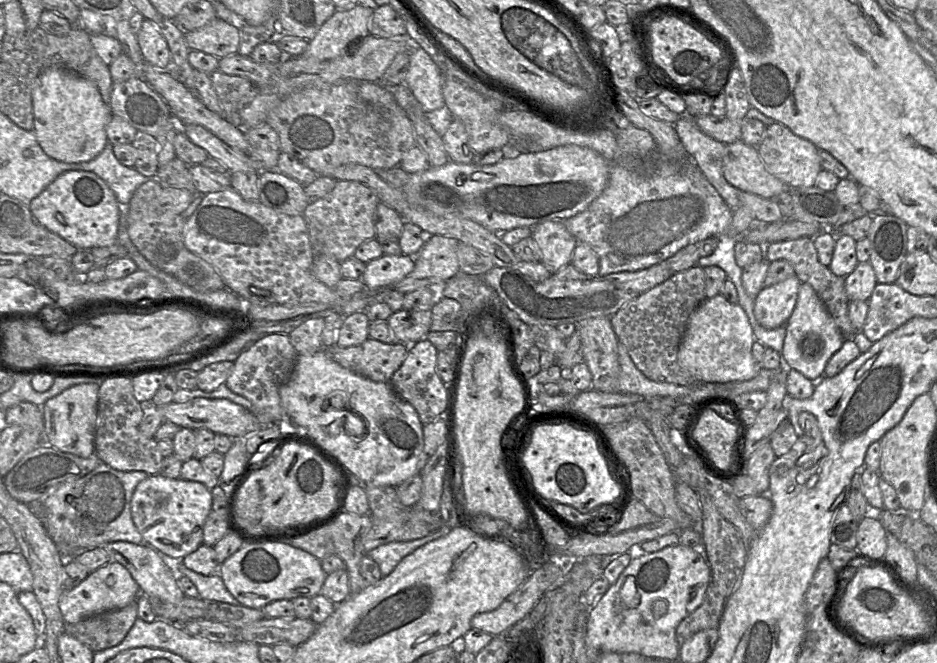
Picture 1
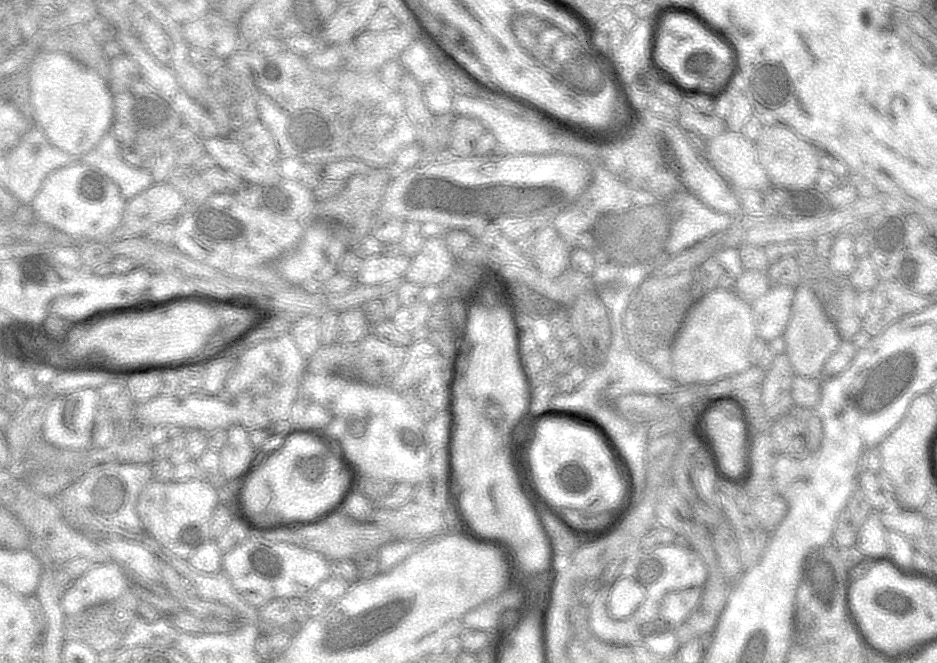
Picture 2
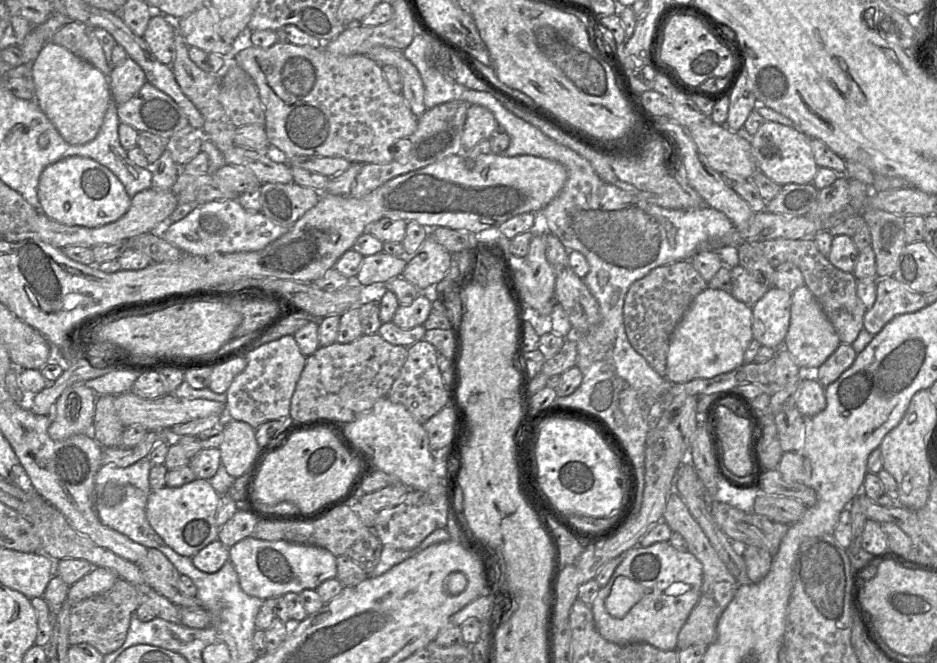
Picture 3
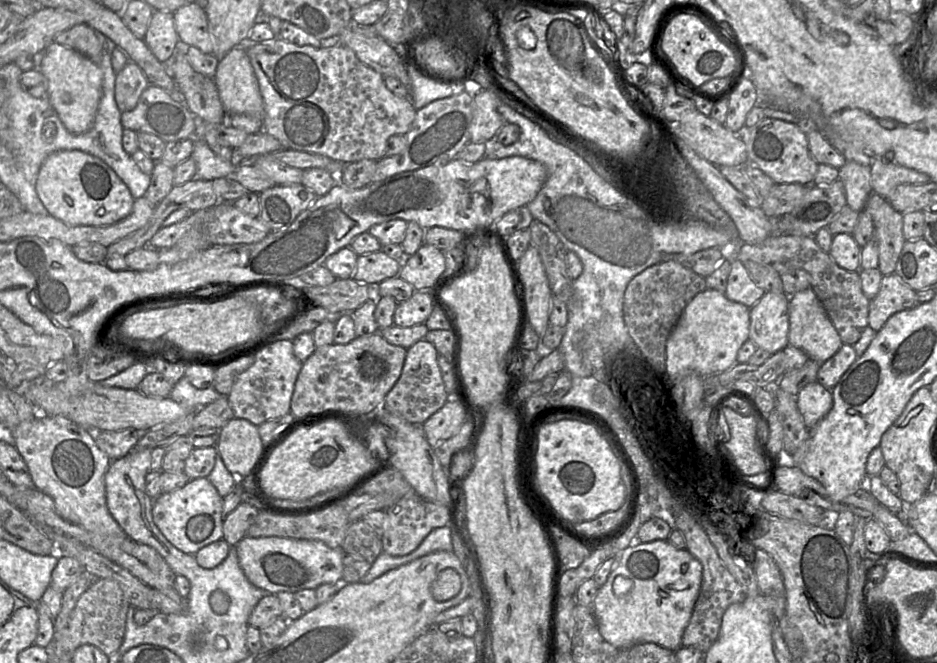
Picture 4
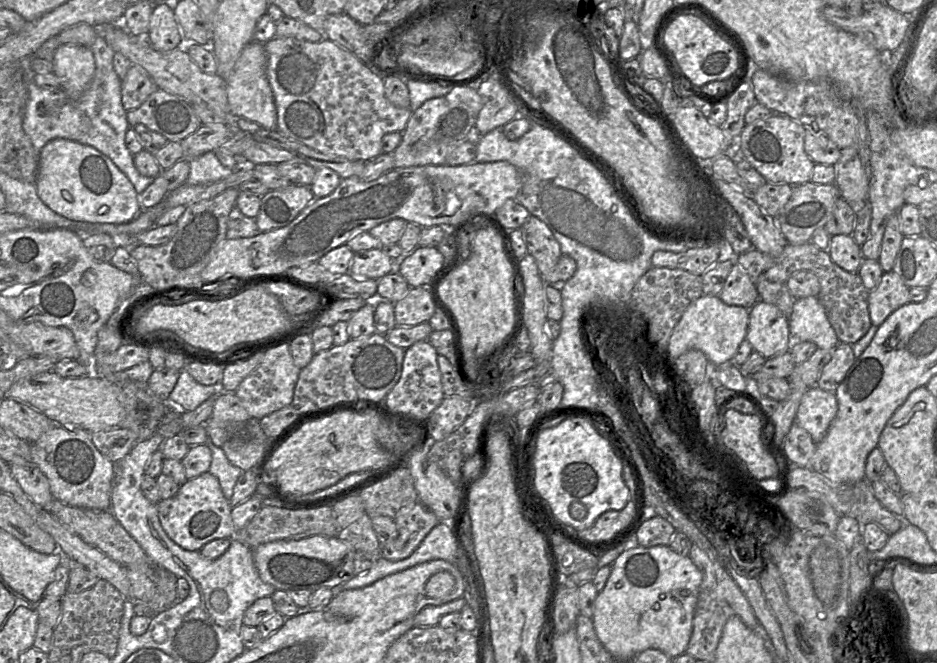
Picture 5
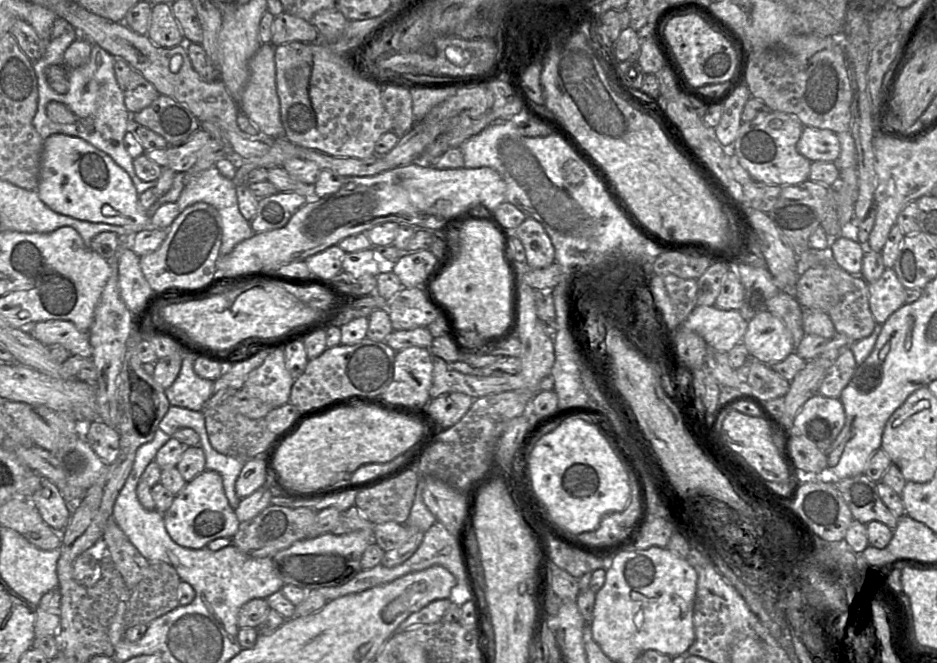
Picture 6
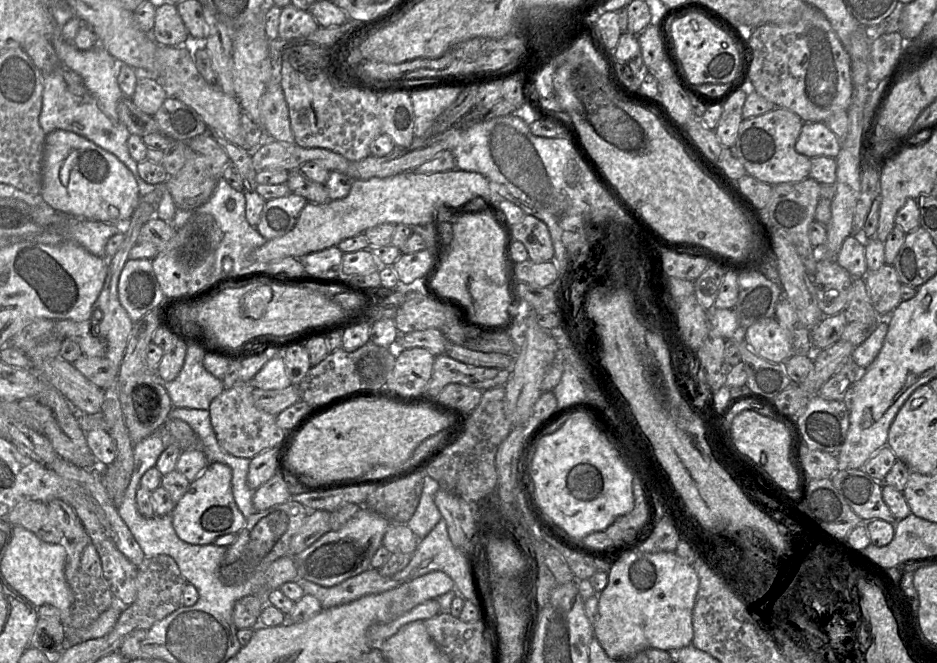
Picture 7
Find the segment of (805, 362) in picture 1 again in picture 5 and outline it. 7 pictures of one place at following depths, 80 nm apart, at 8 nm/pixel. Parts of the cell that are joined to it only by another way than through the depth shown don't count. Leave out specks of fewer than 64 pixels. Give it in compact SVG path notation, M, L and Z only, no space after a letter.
M816 296L795 301L789 317L789 330L793 341L813 342L819 349L835 349L840 343Z

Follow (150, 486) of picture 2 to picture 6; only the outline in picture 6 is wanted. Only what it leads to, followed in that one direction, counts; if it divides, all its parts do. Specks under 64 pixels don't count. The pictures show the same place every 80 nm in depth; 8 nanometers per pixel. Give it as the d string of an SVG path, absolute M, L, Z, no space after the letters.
M207 469L187 482L175 495L171 506L163 513L163 518L165 528L173 541L191 549L204 548L217 538L232 539L240 525L235 510L225 495L221 475Z

